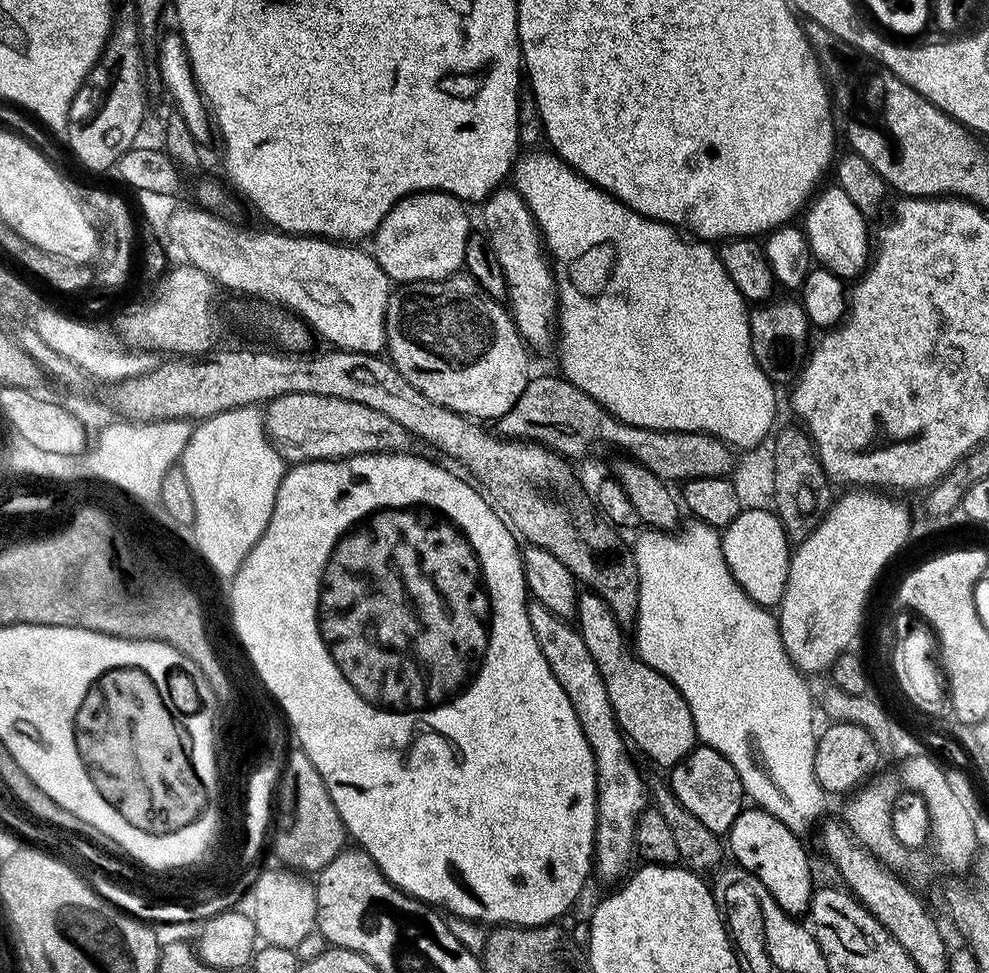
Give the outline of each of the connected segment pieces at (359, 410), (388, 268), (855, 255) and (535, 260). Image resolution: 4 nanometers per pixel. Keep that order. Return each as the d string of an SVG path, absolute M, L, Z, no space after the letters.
M286 394L271 401L267 408L263 413L264 431L280 457L292 464L305 464L308 460L342 460L346 456L371 452L402 452L409 447L410 435L405 428L394 422L394 418L386 418L386 414L370 410L370 406L362 406L362 402L346 402L346 398L326 398L322 394Z
M414 192L403 196L382 218L371 237L375 260L392 282L403 286L423 280L445 280L464 268L470 233L465 201L449 192Z
M821 187L808 201L802 213L802 229L808 239L812 259L819 267L827 268L844 282L859 277L870 262L872 236L868 234L867 215L850 200L840 187Z
M510 186L496 189L482 208L483 229L508 284L508 308L521 339L533 349L544 347L551 340L553 343L559 297L556 294L555 275L536 219L521 193Z

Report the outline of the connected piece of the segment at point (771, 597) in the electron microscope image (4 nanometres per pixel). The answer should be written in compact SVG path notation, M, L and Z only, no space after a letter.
M743 509L723 529L720 545L726 558L726 566L730 566L730 574L738 582L738 586L746 590L754 603L769 610L775 609L784 597L793 553L788 531L776 517L775 511Z

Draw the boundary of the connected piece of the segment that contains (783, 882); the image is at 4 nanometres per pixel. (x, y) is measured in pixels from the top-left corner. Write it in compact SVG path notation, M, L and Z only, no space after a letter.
M755 806L745 807L738 818L734 818L734 826L726 833L731 859L733 856L753 876L753 881L766 886L766 890L782 910L793 914L809 911L814 891L812 864L808 861L808 852L800 840L803 839L791 832L778 818Z

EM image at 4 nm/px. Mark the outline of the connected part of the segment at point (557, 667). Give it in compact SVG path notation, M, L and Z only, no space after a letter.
M538 602L529 603L528 613L530 630L534 630L534 638L538 638L542 658L550 662L550 670L554 670L558 686L566 690L566 698L570 698L570 706L574 706L574 714L578 714L582 734L586 734L586 742L590 742L590 750L596 759L594 876L604 884L612 884L608 886L616 886L633 871L632 859L635 861L638 856L636 827L641 814L649 807L650 788L649 785L644 785L644 776L628 753L630 744L610 706L606 682L602 682L602 674L598 674L594 658L590 658L590 650L586 650L586 642L582 642L579 628L558 614L546 610L546 606Z

